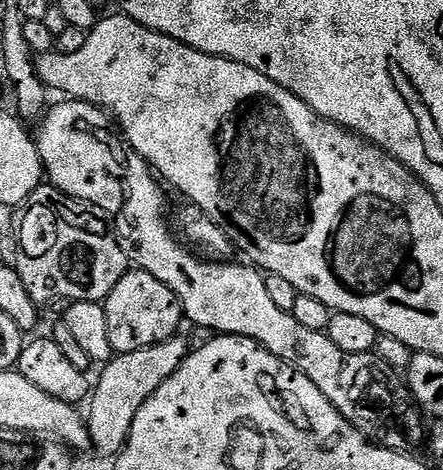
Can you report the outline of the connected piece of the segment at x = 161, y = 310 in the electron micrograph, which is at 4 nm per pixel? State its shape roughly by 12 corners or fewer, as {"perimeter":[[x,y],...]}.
{"perimeter":[[127,269],[104,299],[115,355],[179,333],[168,284]]}

